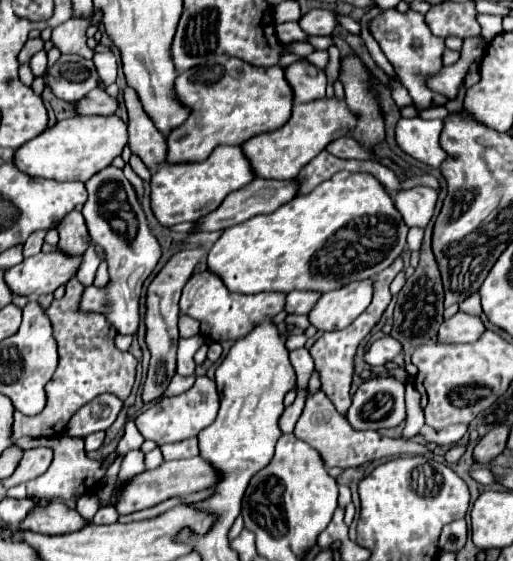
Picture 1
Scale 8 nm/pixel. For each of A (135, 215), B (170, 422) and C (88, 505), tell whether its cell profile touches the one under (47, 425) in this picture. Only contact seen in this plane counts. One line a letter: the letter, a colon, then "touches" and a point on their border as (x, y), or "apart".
A: touches (95, 312)
B: apart
C: apart

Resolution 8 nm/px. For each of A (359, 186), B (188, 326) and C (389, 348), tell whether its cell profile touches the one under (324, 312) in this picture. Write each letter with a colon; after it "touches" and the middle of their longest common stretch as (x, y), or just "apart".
A: touches (346, 285)
B: apart
C: apart

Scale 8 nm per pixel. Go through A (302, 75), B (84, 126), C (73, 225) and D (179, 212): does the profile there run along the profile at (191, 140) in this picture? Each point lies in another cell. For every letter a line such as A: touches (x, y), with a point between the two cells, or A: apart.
A: touches (289, 86)
B: apart
C: apart
D: touches (203, 159)

